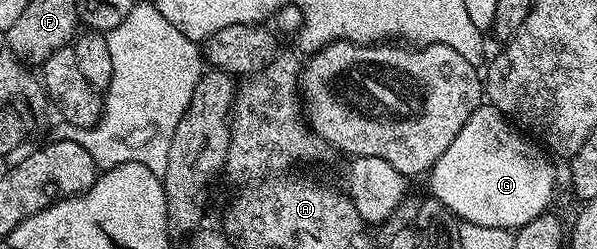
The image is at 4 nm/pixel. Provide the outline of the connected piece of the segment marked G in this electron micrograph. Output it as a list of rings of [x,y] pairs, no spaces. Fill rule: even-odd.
[[[489,103],[478,106],[468,117],[451,146],[429,170],[426,180],[433,200],[444,203],[461,222],[477,226],[500,227],[514,231],[549,210],[556,187],[553,158],[527,134],[509,121],[498,108]]]

